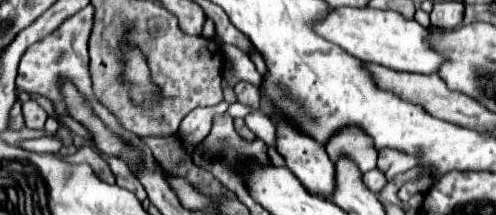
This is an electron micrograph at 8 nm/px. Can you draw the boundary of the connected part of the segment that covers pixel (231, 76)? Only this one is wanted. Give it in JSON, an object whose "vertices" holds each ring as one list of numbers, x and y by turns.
{"vertices":[[222,45,222,53,232,63,232,69,224,71,224,75,226,75,226,79,228,79,230,85,234,85,236,81,248,81,248,83,260,87,262,75,256,71,252,59,244,51,240,51,240,49,232,47,232,45]]}

